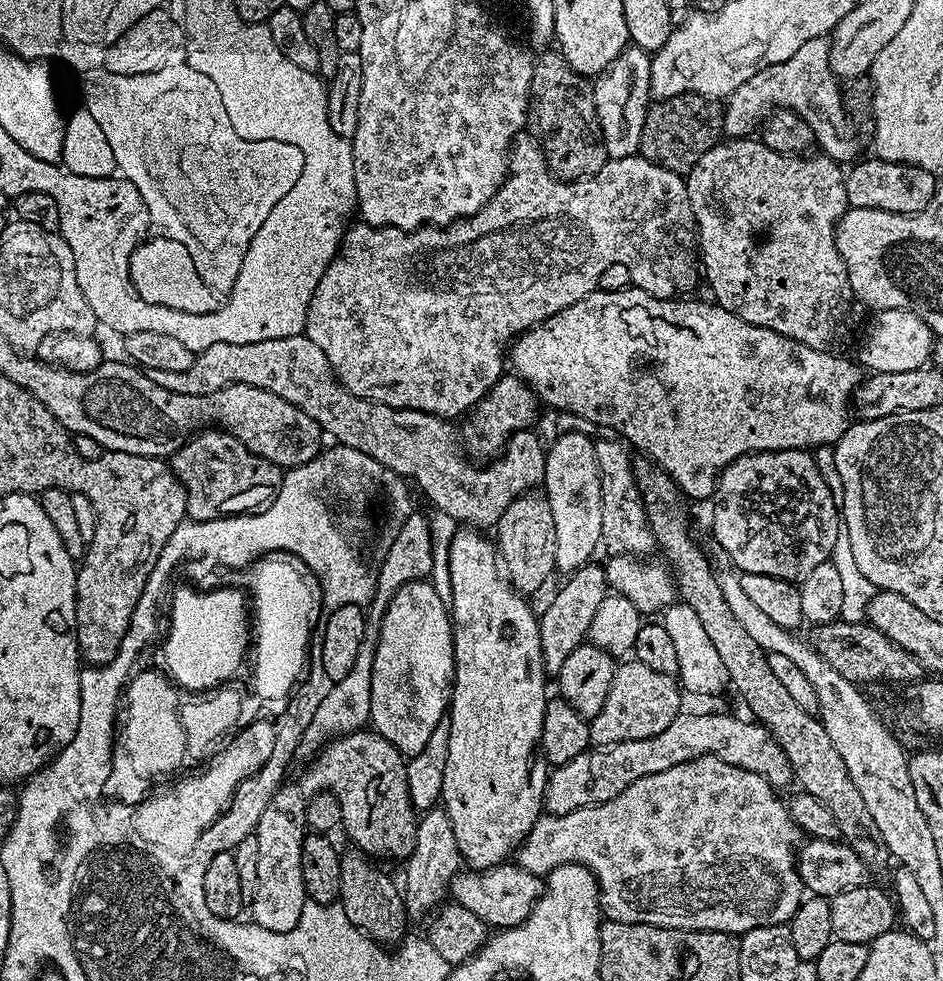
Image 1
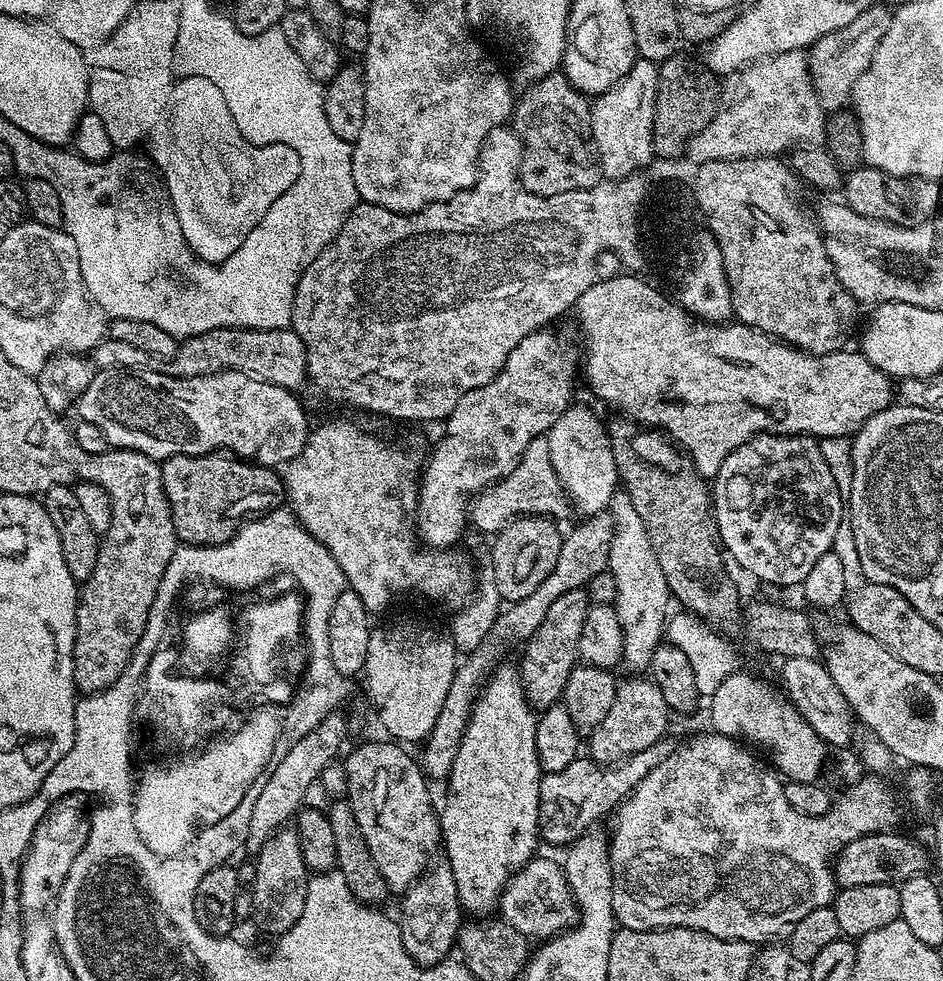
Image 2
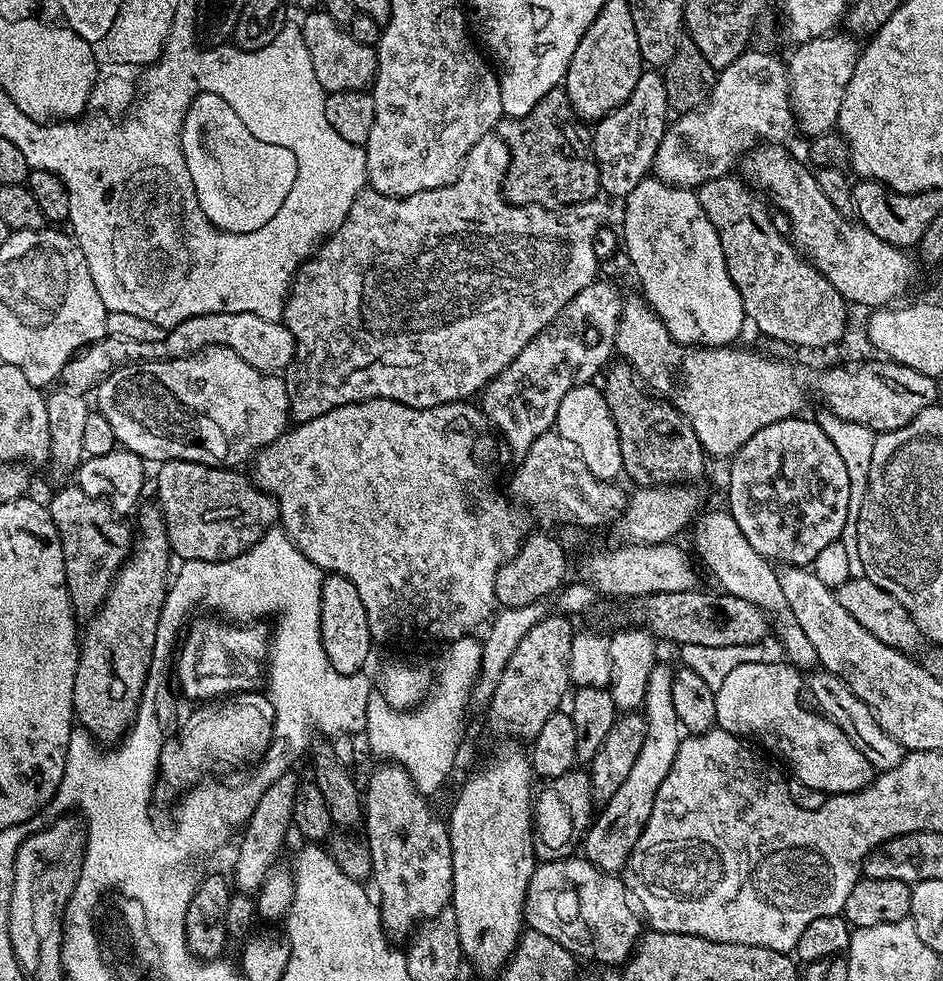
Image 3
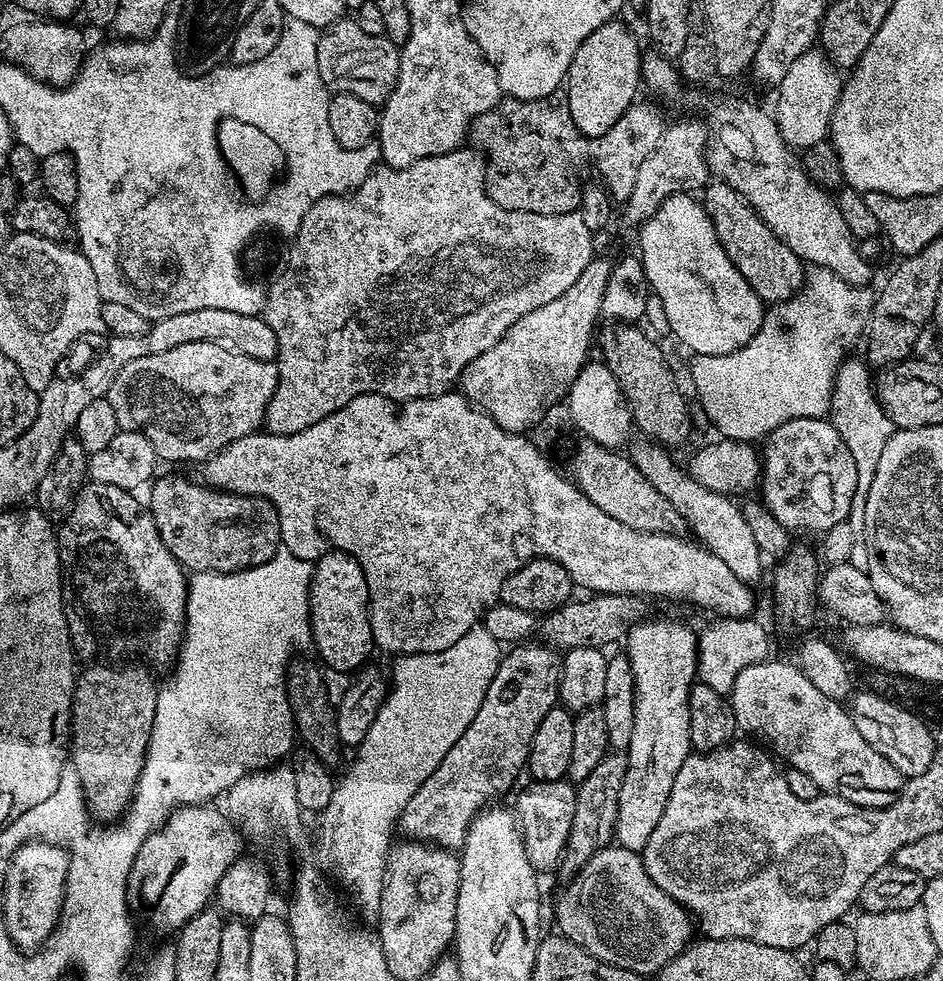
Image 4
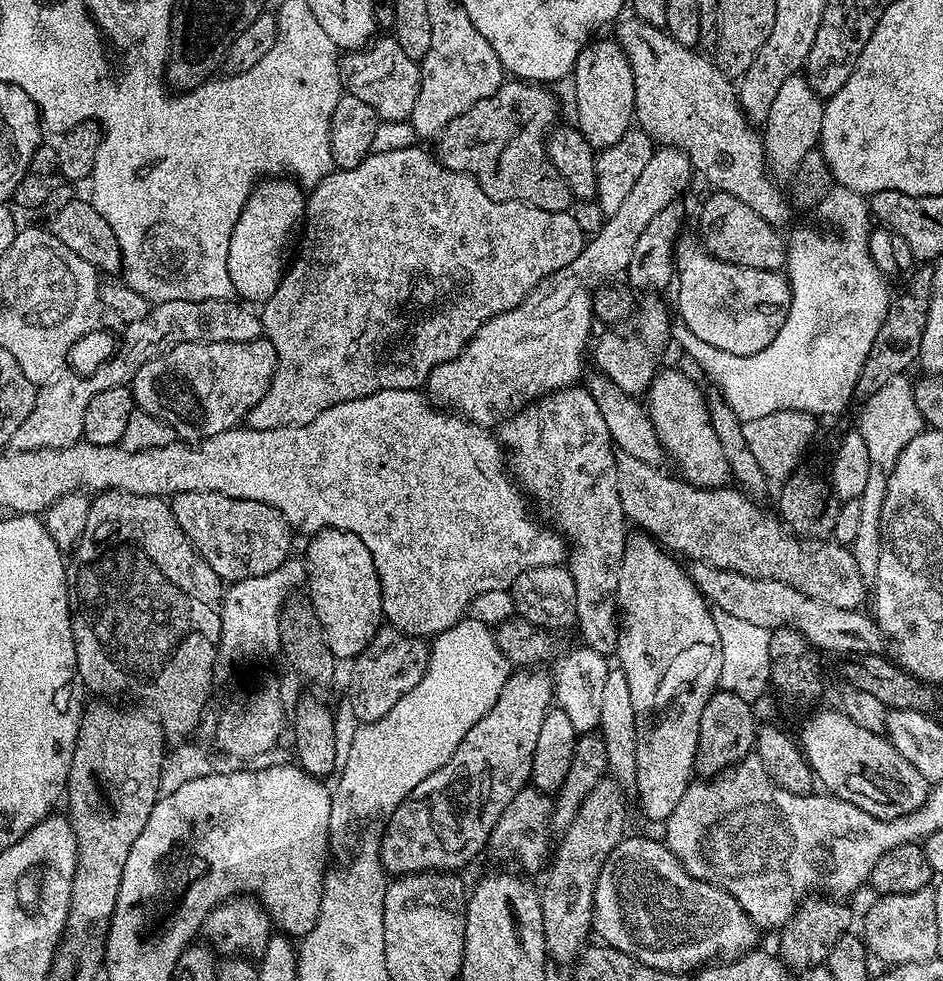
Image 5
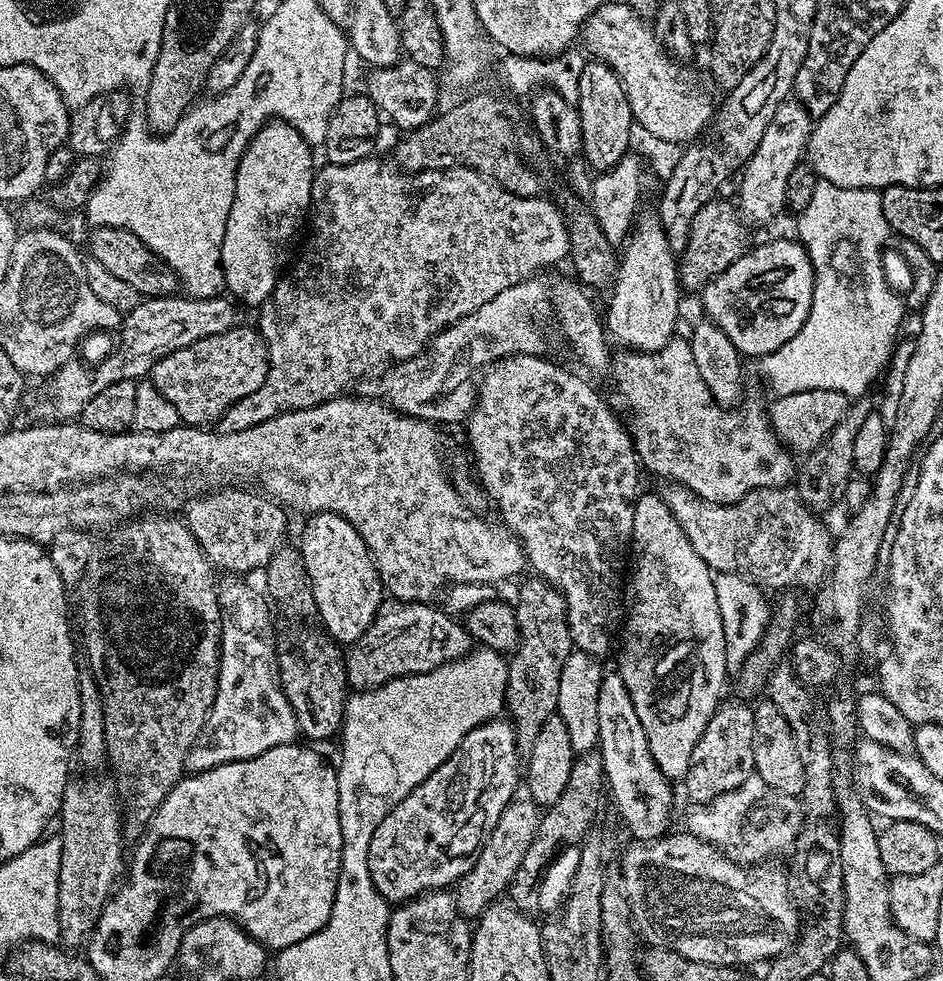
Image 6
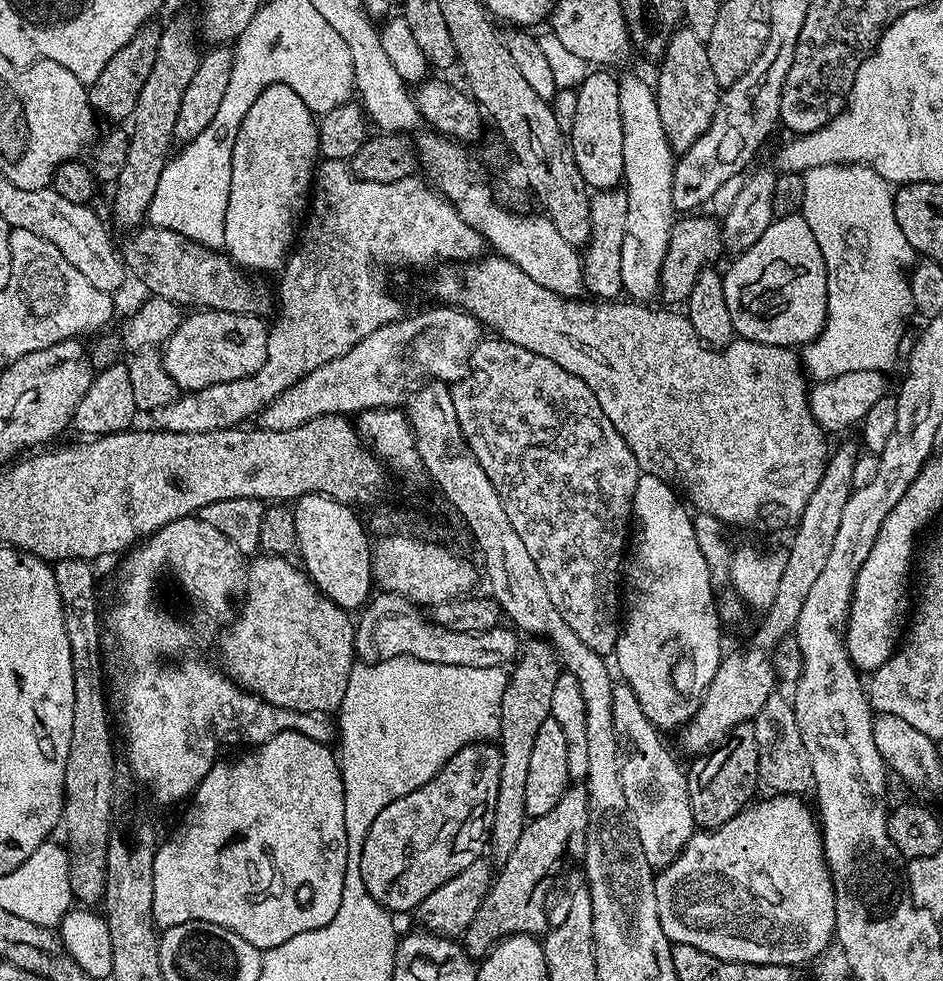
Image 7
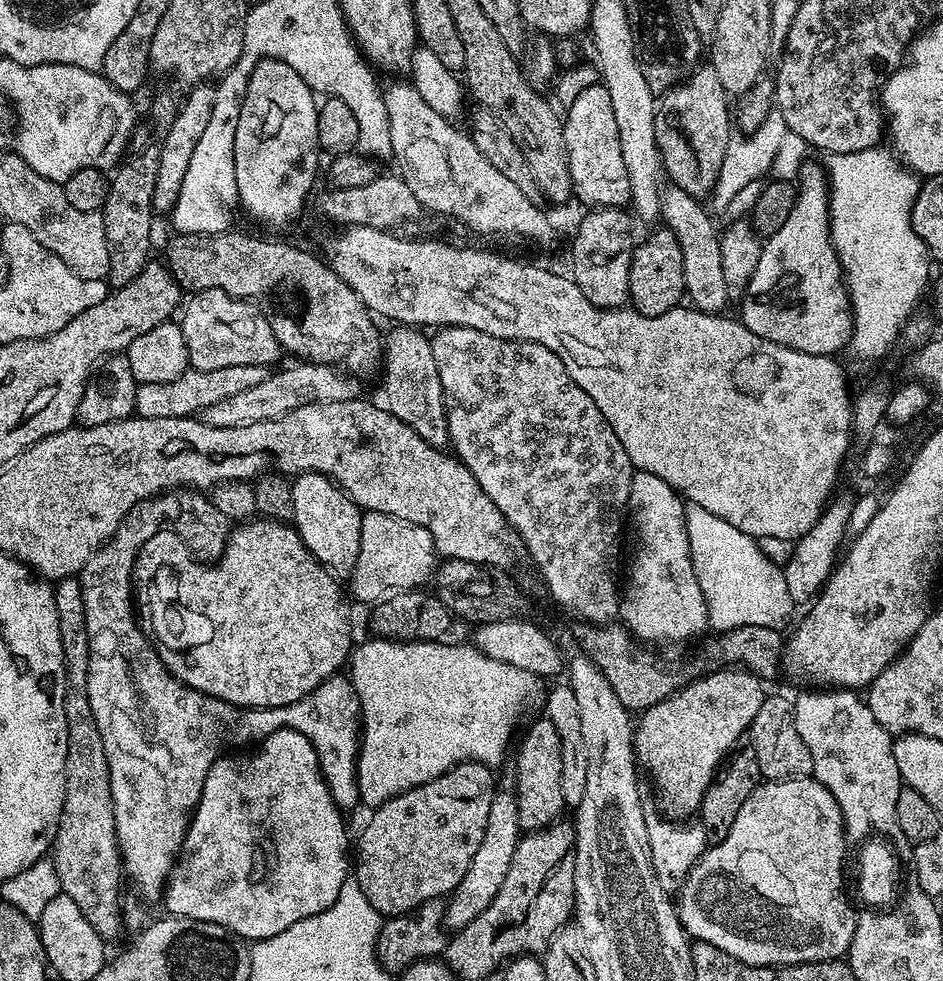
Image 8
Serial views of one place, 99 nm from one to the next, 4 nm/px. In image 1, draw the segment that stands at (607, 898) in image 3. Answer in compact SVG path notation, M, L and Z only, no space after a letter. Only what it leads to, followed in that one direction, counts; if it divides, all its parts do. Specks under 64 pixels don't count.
M512 862L495 864L492 868L461 870L452 878L450 896L455 903L466 906L466 910L478 914L485 924L496 930L518 926L534 910L540 900L545 881L533 872L526 871Z

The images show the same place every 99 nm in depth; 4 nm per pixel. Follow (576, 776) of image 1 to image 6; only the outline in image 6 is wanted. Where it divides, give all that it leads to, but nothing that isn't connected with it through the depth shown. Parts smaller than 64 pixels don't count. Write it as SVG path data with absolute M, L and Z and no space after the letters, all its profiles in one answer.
M531 798L520 799L513 799L506 810L502 810L494 830L476 855L474 866L455 885L456 905L465 918L480 917L490 905L497 903L507 893L514 874L518 874L518 866L522 866L522 858L526 858L526 850L530 850L530 842L534 842L542 812Z

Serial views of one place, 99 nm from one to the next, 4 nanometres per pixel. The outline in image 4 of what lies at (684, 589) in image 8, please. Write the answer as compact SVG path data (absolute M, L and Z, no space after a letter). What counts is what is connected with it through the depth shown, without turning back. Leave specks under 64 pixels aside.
M645 619L629 630L626 637L626 655L634 674L634 734L626 749L628 769L626 782L622 782L622 790L618 796L618 818L614 840L619 847L640 852L644 843L654 834L654 826L658 826L658 818L662 818L662 810L666 810L666 802L670 798L670 790L674 786L674 778L678 778L678 770L682 770L682 762L693 751L690 738L690 710L688 699L692 693L692 685L697 683L697 633L692 633L684 624L676 620Z

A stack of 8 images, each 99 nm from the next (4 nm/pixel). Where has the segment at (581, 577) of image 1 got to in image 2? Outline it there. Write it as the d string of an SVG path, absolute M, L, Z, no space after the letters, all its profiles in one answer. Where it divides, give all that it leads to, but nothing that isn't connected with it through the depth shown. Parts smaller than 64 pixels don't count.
M584 588L559 595L551 603L542 624L523 645L524 657L518 660L520 681L524 684L524 692L528 695L528 703L533 709L543 710L551 704L561 703L566 690L566 678L570 678L578 663L578 642L582 638L582 622L586 622L589 607L590 601Z

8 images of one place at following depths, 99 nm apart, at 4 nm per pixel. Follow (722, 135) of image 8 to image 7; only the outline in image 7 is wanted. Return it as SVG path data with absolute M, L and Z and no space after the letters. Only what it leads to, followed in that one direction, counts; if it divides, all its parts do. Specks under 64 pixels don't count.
M687 26L676 29L670 42L659 57L660 77L654 80L654 91L658 102L658 115L662 117L662 130L670 142L673 153L682 154L710 126L720 105L721 86L710 70L710 54L705 40L698 38Z

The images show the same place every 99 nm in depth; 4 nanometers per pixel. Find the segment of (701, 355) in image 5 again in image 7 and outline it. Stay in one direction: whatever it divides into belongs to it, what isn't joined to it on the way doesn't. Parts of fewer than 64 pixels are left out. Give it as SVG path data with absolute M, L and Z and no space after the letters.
M819 164L803 173L803 178L806 194L802 215L826 262L828 320L820 335L812 343L803 345L802 367L816 382L838 378L838 374L850 374L852 370L887 373L888 367L897 363L898 342L909 323L908 315L914 312L909 280L914 253L898 226L898 218L894 218L893 185L864 164Z

